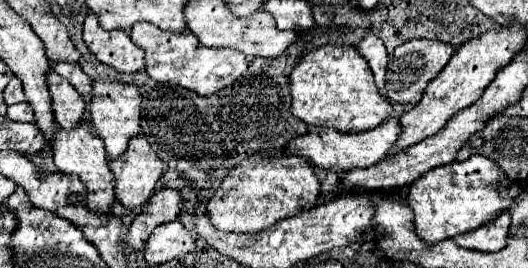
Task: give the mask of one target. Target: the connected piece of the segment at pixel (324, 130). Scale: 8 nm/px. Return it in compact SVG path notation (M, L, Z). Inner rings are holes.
M394 117L382 123L380 127L374 127L372 131L362 131L362 133L340 133L332 127L310 127L306 135L296 137L288 143L288 151L296 155L306 155L308 159L312 159L316 167L340 173L356 167L364 169L382 161L388 155L388 151L394 147L398 135L400 135L400 119L394 119Z

